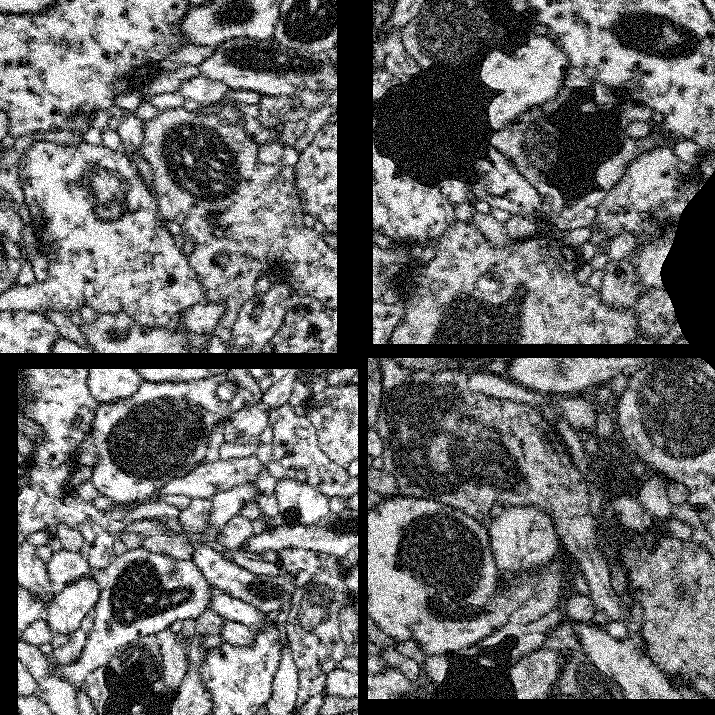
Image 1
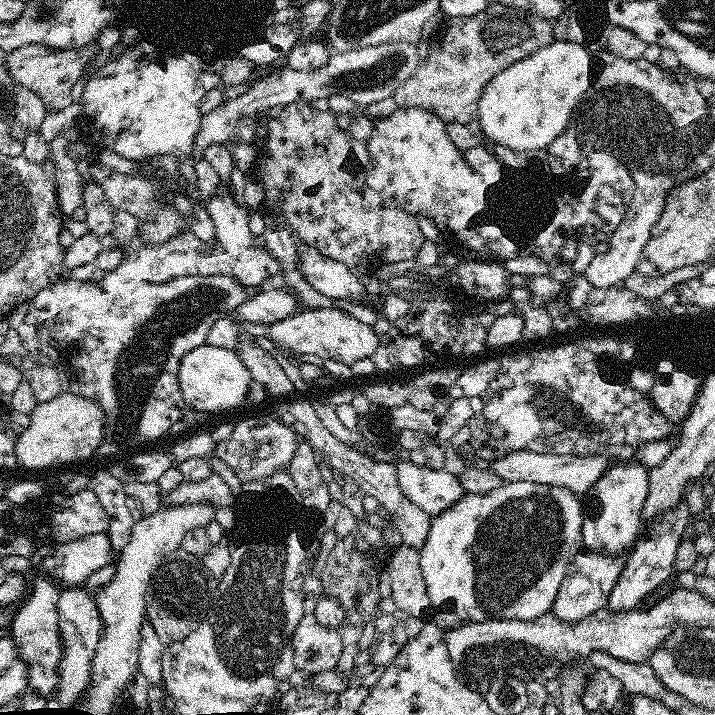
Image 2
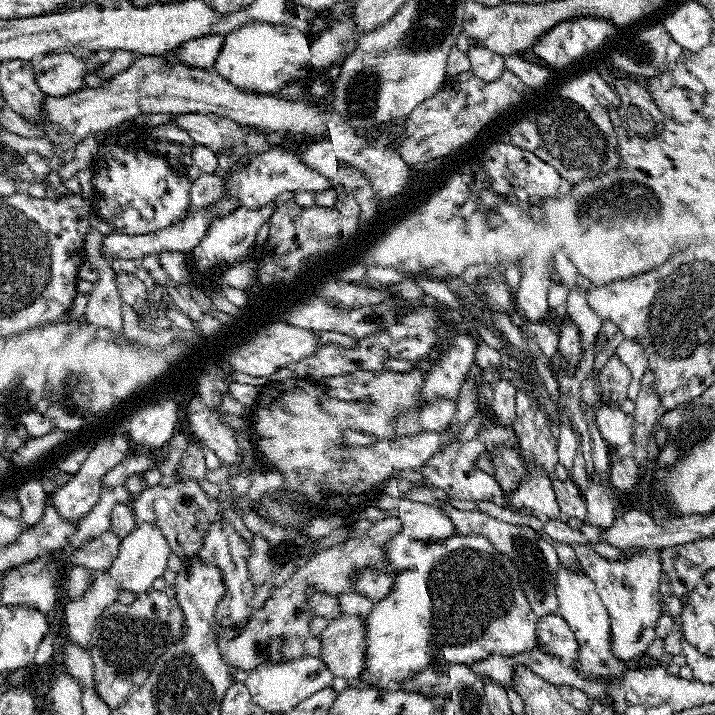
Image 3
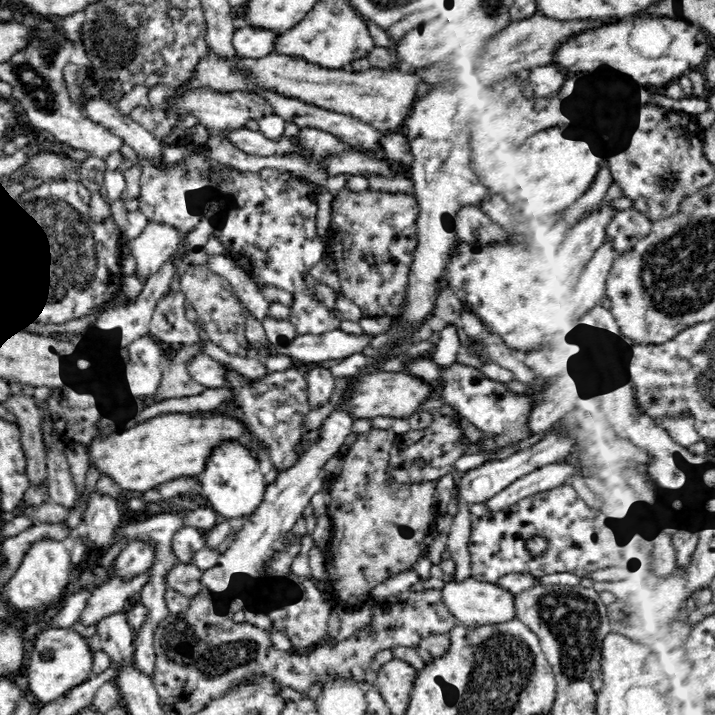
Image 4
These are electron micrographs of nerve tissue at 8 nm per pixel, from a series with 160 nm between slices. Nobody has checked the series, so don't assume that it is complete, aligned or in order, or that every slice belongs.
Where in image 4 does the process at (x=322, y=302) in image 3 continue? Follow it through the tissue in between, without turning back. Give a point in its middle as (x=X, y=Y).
(x=502, y=416)

